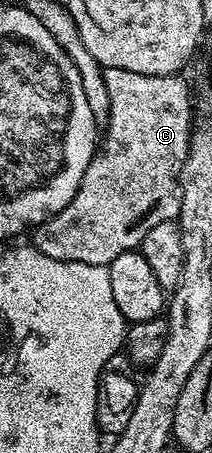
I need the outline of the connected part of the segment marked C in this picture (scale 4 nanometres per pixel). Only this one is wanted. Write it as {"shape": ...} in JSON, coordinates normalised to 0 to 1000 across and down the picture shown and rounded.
{"shape":[[[585,150],[500,155],[495,166],[519,263],[491,272],[491,294],[439,353],[415,362],[415,380],[396,380],[396,397],[358,433],[321,442],[321,455],[151,510],[151,541],[245,574],[514,589],[547,565],[651,552],[679,521],[698,521],[703,508],[736,503],[736,494],[816,490],[849,468],[849,380],[896,333],[906,294],[892,185],[840,163],[679,168]]]}

